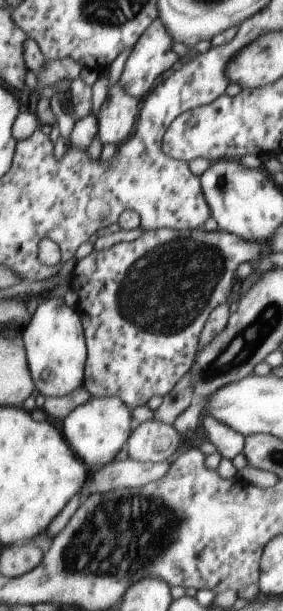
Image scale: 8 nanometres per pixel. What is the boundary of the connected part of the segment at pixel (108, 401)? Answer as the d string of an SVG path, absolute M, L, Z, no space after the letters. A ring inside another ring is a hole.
M91 397L86 404L72 410L60 424L72 450L95 470L116 460L137 425L132 419L132 409L118 397Z

